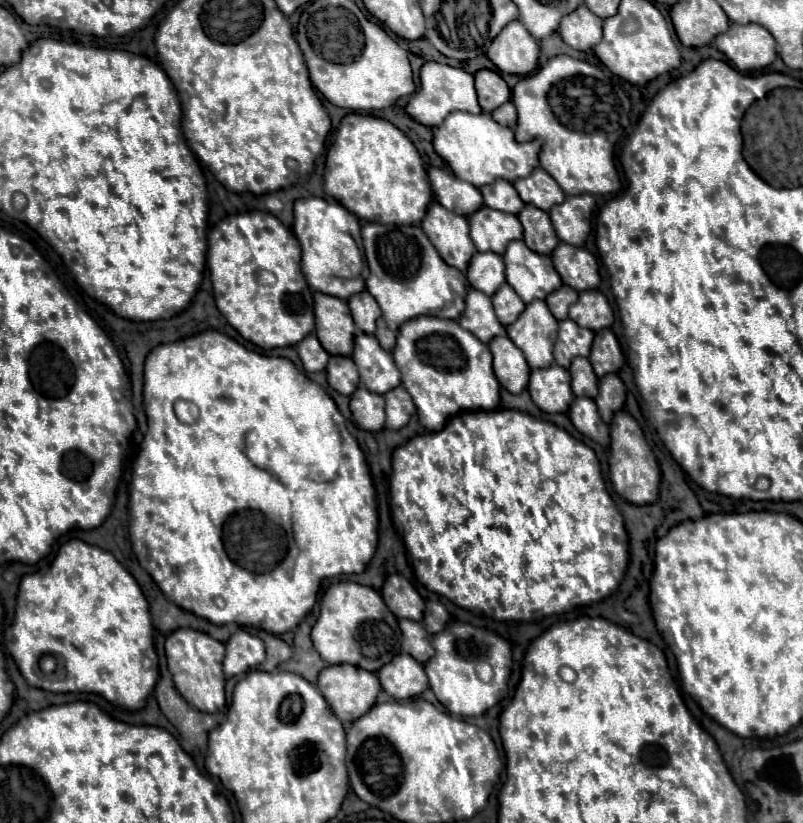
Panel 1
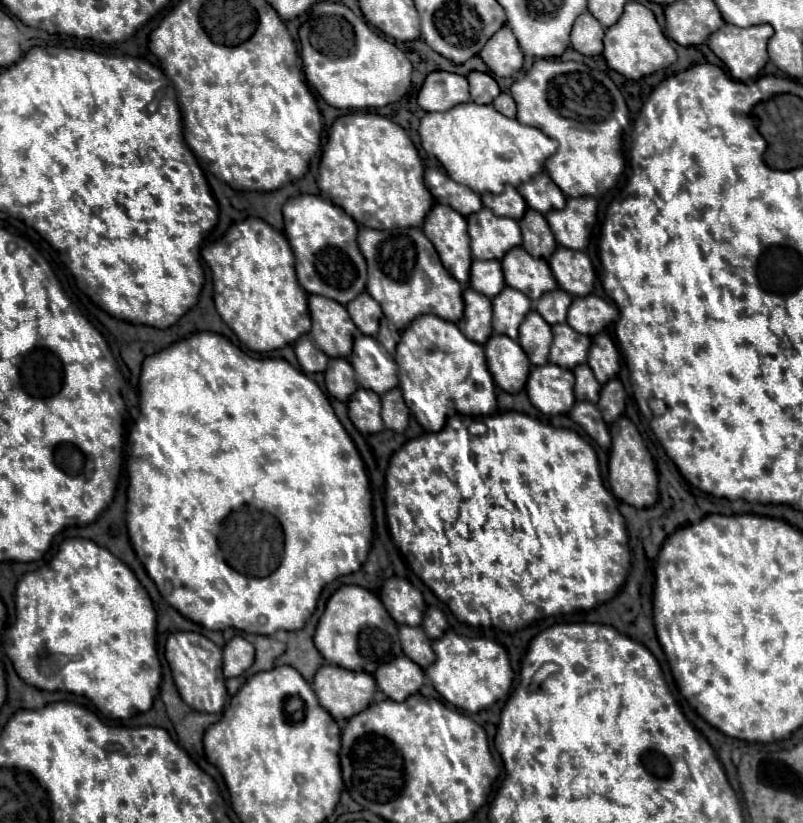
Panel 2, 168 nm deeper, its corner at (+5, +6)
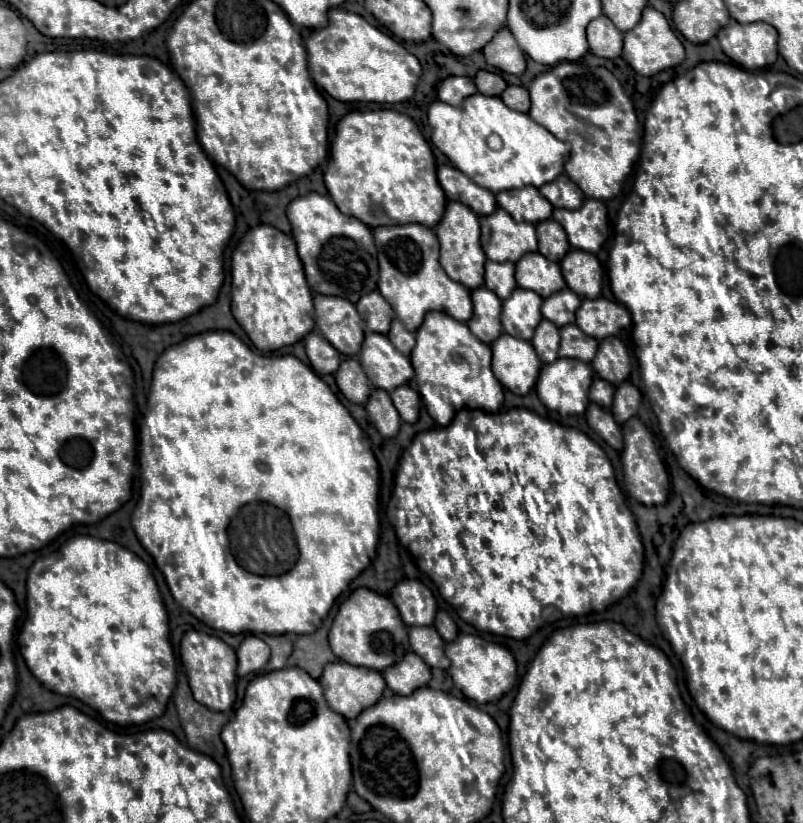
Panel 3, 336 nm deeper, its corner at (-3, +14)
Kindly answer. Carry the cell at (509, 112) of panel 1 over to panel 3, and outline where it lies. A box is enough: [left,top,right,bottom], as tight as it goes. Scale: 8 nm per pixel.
[501,86,531,112]

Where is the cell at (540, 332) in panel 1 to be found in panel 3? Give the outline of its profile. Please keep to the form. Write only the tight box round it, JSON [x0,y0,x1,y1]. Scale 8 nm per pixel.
[531,320,559,362]

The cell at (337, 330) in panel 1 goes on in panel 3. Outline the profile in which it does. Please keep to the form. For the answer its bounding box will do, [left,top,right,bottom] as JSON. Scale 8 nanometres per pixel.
[313,294,365,356]

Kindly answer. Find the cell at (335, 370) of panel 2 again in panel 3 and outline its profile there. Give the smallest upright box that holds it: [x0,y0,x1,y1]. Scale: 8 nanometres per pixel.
[335,358,371,406]

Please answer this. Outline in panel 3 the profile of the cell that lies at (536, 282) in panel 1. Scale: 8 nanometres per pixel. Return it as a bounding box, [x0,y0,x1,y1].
[517,252,567,298]

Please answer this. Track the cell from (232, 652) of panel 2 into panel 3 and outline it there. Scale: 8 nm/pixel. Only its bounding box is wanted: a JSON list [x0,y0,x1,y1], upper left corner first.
[237,634,271,676]

